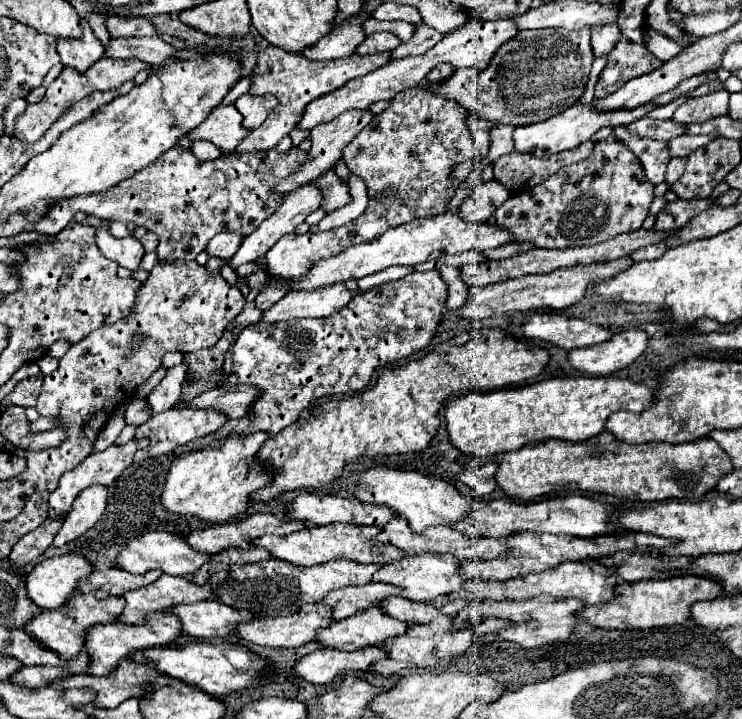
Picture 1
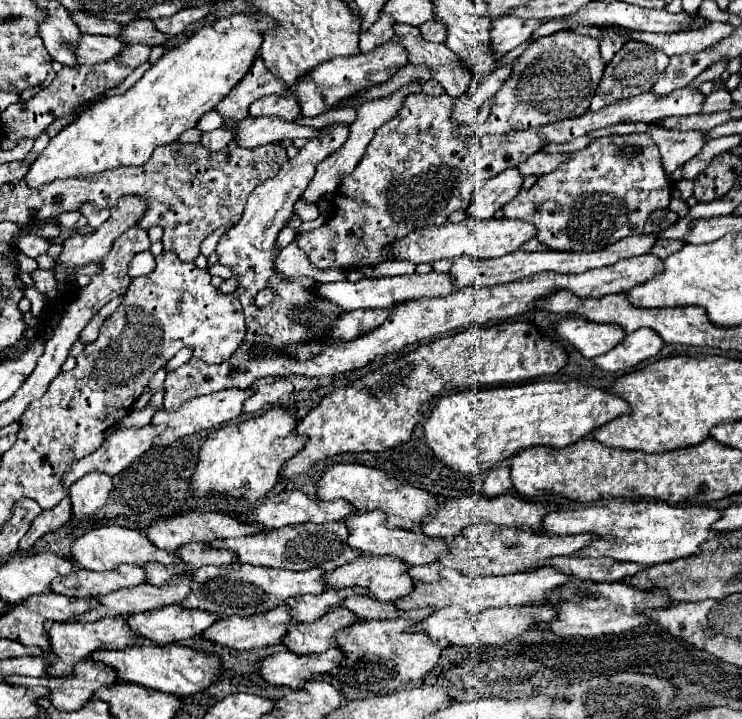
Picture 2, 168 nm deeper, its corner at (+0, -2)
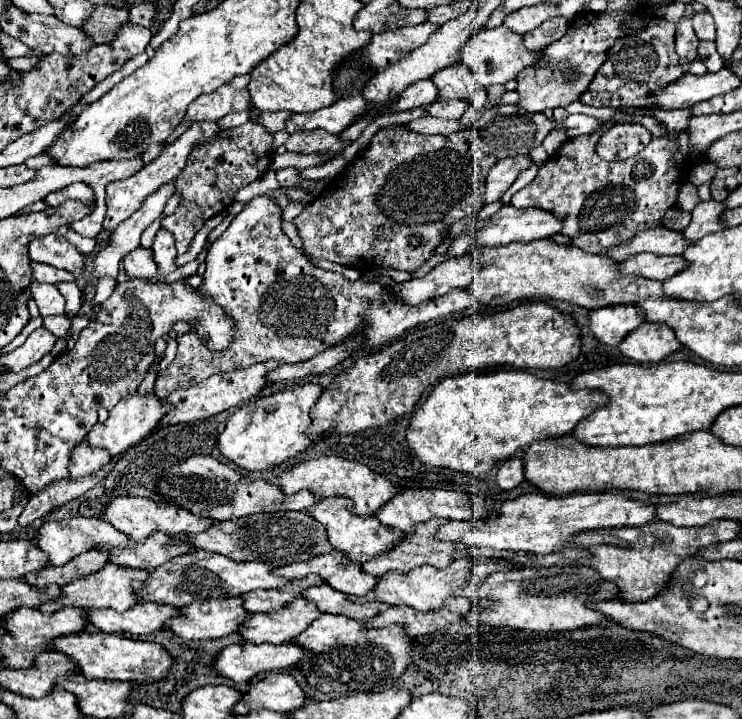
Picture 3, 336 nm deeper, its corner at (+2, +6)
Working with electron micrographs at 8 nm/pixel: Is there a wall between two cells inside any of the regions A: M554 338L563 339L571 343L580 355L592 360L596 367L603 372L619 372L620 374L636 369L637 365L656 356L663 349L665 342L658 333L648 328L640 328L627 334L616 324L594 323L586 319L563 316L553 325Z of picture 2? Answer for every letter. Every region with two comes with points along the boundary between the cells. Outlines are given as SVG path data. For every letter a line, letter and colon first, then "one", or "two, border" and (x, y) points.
A: two, border (627, 334), (615, 346), (590, 359)

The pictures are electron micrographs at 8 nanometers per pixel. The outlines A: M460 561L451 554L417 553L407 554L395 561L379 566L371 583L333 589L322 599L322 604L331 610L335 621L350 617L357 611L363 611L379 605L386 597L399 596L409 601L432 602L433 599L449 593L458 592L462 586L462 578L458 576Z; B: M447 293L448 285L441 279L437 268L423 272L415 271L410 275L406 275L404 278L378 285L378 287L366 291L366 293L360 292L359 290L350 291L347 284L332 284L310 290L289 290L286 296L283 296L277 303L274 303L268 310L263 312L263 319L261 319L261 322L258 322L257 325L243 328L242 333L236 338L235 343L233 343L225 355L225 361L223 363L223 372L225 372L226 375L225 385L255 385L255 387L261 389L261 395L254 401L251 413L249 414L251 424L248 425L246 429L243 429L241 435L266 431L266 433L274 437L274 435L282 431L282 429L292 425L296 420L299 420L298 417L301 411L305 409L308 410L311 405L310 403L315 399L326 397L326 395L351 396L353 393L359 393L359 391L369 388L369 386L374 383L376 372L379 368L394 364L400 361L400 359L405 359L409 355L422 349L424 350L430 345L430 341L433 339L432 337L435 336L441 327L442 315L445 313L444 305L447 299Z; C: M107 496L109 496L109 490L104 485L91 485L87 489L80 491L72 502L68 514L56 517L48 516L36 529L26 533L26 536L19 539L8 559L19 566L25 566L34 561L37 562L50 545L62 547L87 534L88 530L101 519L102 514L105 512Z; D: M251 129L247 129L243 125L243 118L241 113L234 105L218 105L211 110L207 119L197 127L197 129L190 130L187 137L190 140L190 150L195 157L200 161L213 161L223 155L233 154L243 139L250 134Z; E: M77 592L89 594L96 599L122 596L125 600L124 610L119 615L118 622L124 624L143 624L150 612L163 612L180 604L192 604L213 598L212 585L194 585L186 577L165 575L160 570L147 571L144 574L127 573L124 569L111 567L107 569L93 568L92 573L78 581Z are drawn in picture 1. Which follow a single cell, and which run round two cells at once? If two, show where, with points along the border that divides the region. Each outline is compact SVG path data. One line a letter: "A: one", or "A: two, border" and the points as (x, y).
A: two, border (372, 582), (379, 581), (394, 584), (400, 590), (399, 596)
B: two, border (359, 291), (343, 308), (327, 316), (261, 322)
C: two, border (65, 516), (61, 527), (52, 541), (53, 544)
D: two, border (190, 142), (197, 139), (209, 140), (224, 154)
E: two, border (162, 574), (152, 582), (140, 588), (126, 590), (121, 595)

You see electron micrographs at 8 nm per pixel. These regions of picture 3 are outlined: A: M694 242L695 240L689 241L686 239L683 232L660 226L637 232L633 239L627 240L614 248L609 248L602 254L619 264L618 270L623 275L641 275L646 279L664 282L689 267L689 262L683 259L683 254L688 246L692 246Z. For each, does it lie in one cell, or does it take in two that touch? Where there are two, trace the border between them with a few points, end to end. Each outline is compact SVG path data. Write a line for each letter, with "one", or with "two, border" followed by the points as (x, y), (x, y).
A: two, border (682, 256), (677, 254), (640, 252), (618, 263)

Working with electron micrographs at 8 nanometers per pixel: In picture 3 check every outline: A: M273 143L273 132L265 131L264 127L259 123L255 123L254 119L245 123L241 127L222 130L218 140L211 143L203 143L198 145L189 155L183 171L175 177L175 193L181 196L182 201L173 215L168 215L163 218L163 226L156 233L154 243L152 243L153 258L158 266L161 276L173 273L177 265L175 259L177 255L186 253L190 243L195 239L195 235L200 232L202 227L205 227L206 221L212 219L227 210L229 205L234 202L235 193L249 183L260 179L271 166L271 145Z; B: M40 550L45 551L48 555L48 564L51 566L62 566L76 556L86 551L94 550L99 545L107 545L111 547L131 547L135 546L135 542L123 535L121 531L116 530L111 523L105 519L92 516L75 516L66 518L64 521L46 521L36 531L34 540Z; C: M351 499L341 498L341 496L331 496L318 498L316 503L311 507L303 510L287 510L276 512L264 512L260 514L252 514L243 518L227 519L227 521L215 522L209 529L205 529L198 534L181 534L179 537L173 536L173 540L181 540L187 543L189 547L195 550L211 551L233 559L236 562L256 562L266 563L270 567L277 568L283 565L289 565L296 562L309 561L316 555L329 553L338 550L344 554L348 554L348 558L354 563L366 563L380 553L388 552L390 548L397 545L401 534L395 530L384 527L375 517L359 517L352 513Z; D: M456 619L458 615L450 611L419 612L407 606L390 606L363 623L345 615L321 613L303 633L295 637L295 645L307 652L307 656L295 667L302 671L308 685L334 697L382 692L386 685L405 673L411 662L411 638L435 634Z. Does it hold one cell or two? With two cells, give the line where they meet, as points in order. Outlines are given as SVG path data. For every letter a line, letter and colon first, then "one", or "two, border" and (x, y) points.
A: two, border (162, 228), (167, 228), (171, 232), (177, 254)
B: one
C: two, border (303, 509), (324, 527), (327, 542), (333, 549)
D: two, border (362, 623), (364, 627), (387, 626), (395, 623), (410, 638)

